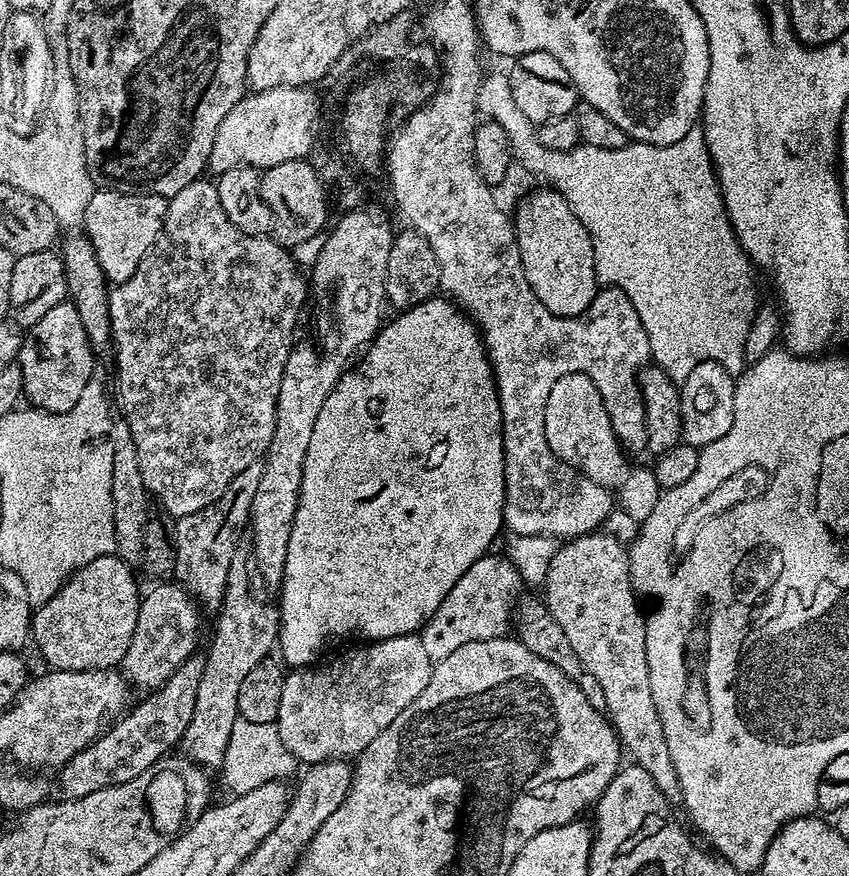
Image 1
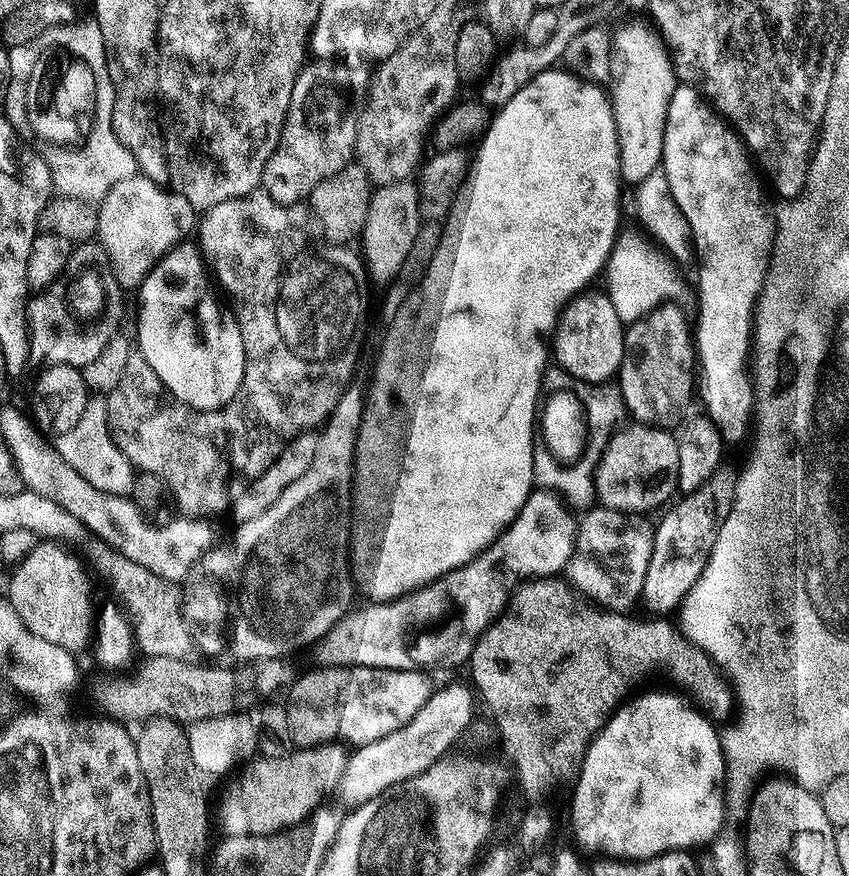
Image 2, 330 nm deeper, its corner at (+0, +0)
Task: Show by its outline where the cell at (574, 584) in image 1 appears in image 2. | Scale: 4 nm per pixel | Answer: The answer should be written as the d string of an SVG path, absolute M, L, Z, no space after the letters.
M603 506L589 507L583 515L578 520L566 579L585 600L616 614L625 613L632 603L641 599L640 592L650 563L653 521L640 514Z

